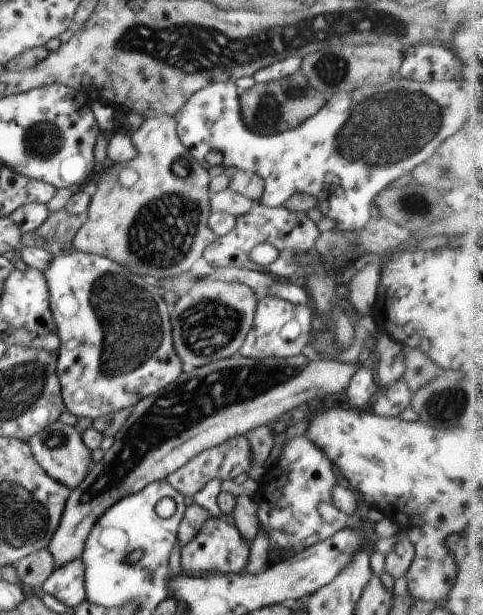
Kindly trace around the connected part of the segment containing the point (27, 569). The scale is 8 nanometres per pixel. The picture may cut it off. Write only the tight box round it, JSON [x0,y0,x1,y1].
[16,548,55,592]

